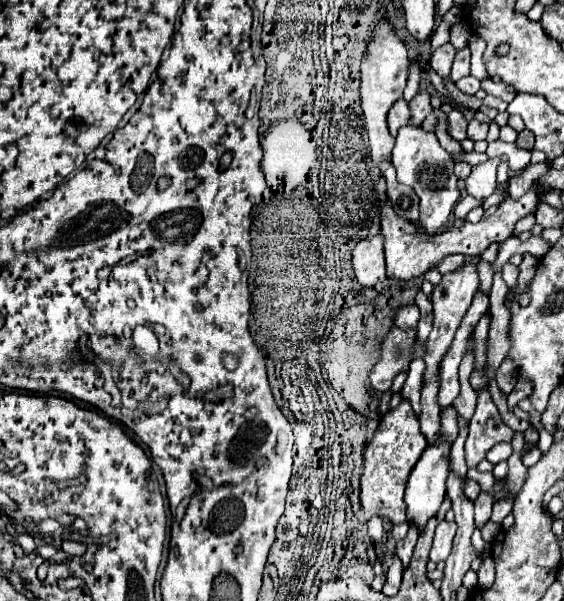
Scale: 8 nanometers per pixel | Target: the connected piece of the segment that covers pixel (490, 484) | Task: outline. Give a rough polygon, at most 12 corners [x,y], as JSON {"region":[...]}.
{"region":[[468,472],[484,492],[490,492],[496,484],[492,472]]}

